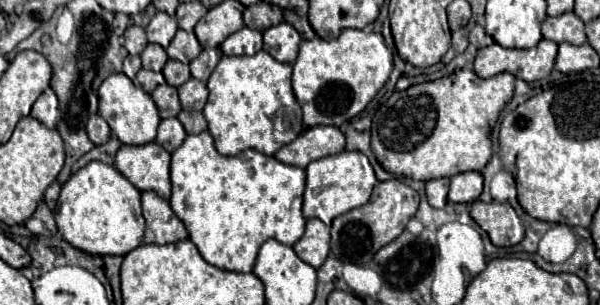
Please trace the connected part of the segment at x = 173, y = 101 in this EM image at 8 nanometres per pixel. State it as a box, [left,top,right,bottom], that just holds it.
[151,85,181,119]

